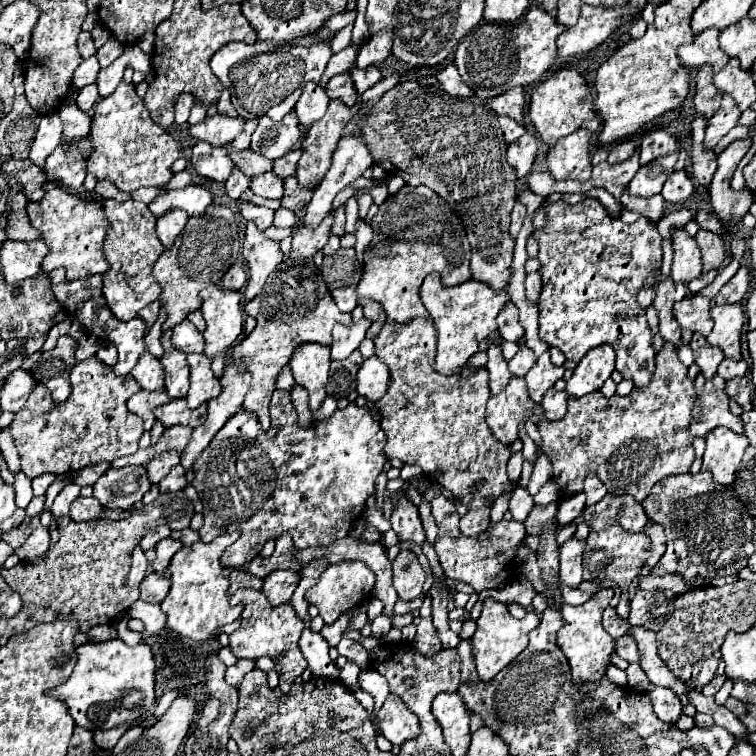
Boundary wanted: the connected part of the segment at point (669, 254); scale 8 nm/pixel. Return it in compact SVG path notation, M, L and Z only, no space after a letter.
M663 239L662 252L663 252L663 259L660 271L662 276L668 276L671 271L671 265L674 256L671 240Z

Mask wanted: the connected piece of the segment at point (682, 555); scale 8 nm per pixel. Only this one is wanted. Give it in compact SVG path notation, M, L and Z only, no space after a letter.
M697 473L697 475L677 475L677 477L667 477L663 483L657 483L651 491L651 495L641 503L647 517L659 525L665 527L667 531L667 551L659 559L659 563L651 569L653 577L659 575L669 575L669 573L679 573L685 583L687 591L693 589L693 579L695 577L727 577L727 575L737 575L741 569L747 567L749 557L755 553L753 547L753 517L747 513L747 507L737 499L737 493L733 487L719 485L711 479L711 473Z

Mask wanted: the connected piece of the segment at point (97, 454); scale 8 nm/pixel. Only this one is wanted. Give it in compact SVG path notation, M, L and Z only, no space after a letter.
M89 357L73 367L71 385L73 393L65 403L55 403L47 387L37 385L25 409L21 409L9 425L19 449L21 471L29 479L43 473L75 473L87 465L113 461L139 449L143 423L137 415L131 415L125 405L127 399L141 389L133 375L115 375L113 367L97 357Z

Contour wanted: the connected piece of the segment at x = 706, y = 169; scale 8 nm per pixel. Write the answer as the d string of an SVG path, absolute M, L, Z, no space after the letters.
M695 117L693 119L693 151L691 151L691 161L693 161L693 177L699 181L701 187L707 187L713 179L713 173L717 171L717 155L713 149L703 147L703 135L705 135L707 119L705 117Z

